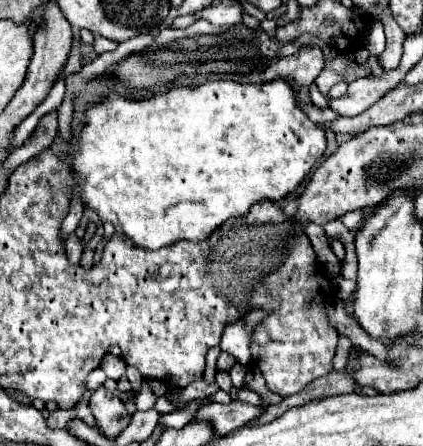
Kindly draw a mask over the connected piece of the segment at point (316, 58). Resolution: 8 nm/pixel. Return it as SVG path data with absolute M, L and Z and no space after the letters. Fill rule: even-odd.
M311 48L311 50L301 50L289 58L273 60L263 72L263 80L265 82L277 78L287 80L297 92L295 98L297 106L309 116L309 120L313 120L315 124L325 124L325 122L333 122L337 114L333 114L333 110L329 108L315 106L309 96L309 88L321 70L323 70L323 52L319 48Z

